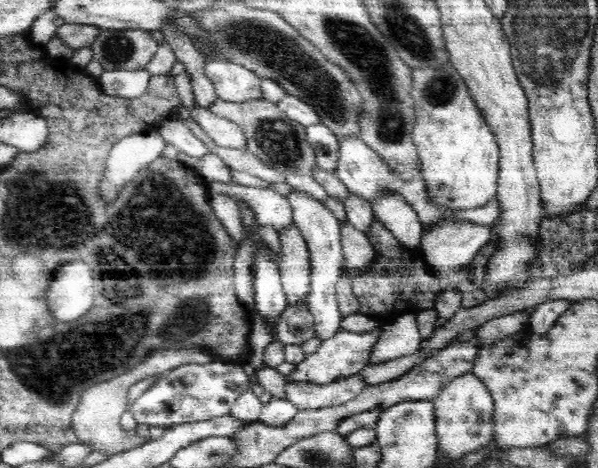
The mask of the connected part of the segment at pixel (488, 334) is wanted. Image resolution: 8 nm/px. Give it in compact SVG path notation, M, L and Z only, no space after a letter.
M526 308L525 310L516 311L516 313L511 313L510 315L503 315L502 317L494 318L482 324L478 327L478 331L476 331L473 340L477 348L493 346L501 339L519 332L519 329L524 323L527 323L532 314L532 310L531 308Z

